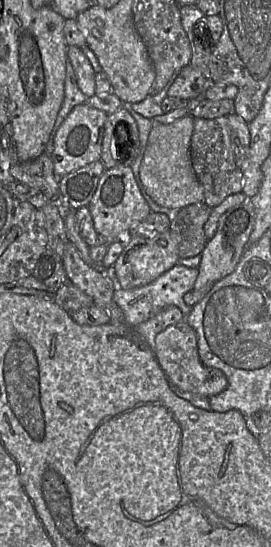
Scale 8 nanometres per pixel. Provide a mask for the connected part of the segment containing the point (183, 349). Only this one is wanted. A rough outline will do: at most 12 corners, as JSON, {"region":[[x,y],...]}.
{"region":[[186,320],[156,336],[155,357],[169,382],[209,398],[227,378],[202,364]]}

